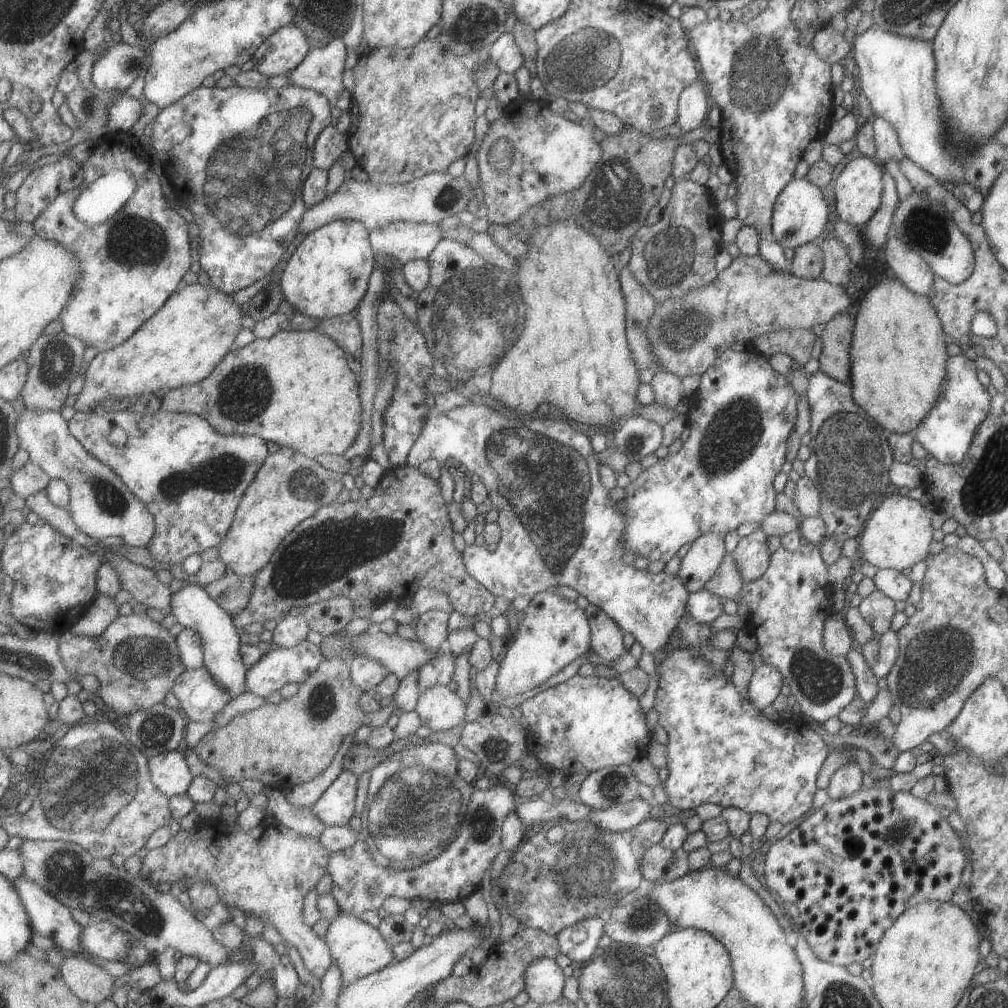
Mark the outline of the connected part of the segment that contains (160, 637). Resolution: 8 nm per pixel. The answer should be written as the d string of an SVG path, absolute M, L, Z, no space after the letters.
M146 613L119 615L103 634L99 636L76 635L71 629L60 635L60 653L67 668L77 674L77 681L85 674L92 674L101 684L99 700L110 707L117 716L129 718L132 714L143 709L150 709L156 704L165 702L167 694L174 692L177 679L186 671L181 658L177 636L171 634L161 622L155 622Z

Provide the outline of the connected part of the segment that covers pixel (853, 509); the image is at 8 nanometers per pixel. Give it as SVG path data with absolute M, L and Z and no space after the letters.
M820 370L808 378L805 398L809 404L810 414L808 430L810 441L807 444L810 454L803 461L804 474L812 480L820 493L818 517L825 525L823 540L832 538L841 548L847 538L858 538L870 514L882 503L882 499L893 491L887 476L887 471L893 462L892 450L886 441L888 432L853 400L850 383L833 380Z

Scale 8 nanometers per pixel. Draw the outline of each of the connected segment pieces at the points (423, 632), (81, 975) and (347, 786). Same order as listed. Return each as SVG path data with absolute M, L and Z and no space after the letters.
M430 610L421 616L420 623L415 627L417 640L423 641L432 651L442 651L450 635L449 614L445 610Z
M83 954L71 955L63 960L60 971L68 986L81 1000L95 1005L110 999L116 990L116 977L95 962L87 960Z
M345 769L336 778L325 794L312 805L314 813L325 821L327 826L345 826L355 816L358 774Z

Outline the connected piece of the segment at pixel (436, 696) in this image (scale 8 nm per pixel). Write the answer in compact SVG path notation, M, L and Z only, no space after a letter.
M435 685L420 696L416 711L432 732L447 732L466 724L467 701L449 686Z

